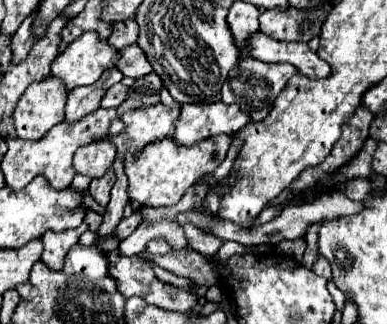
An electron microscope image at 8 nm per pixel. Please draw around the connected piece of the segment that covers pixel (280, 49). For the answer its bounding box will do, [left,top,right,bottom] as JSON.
[247,31,331,79]

